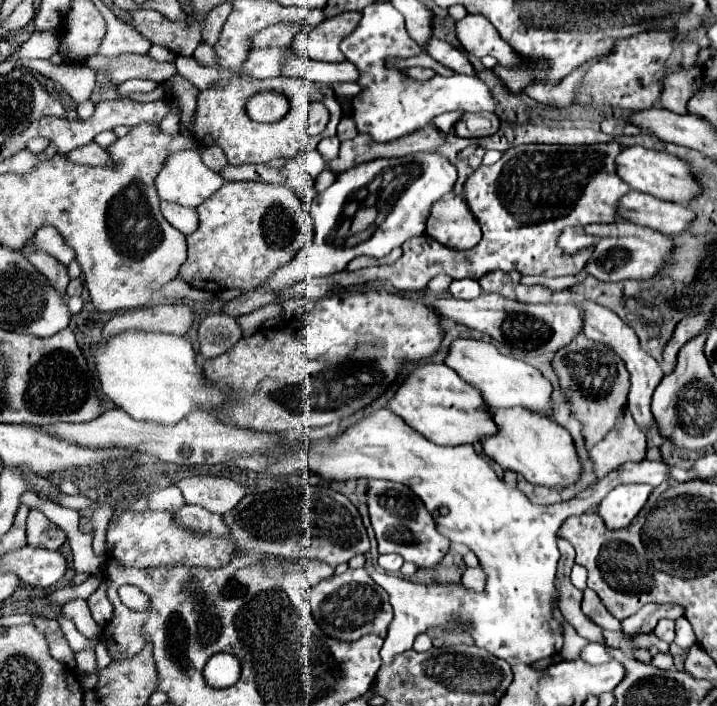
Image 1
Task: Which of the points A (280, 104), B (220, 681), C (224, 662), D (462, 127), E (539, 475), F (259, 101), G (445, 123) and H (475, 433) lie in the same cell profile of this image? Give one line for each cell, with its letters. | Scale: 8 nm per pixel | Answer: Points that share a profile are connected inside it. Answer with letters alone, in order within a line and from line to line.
A F
B C
D
E
G
H

